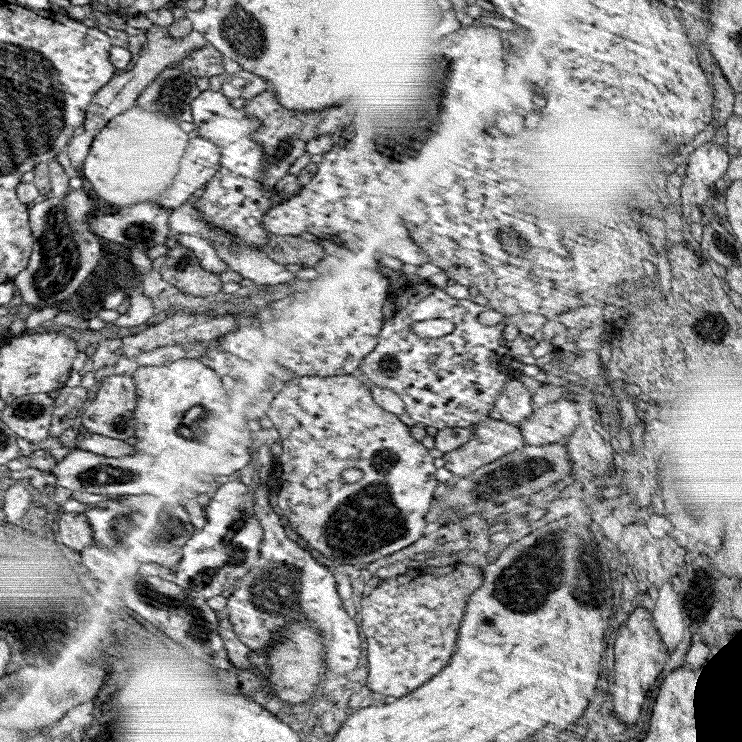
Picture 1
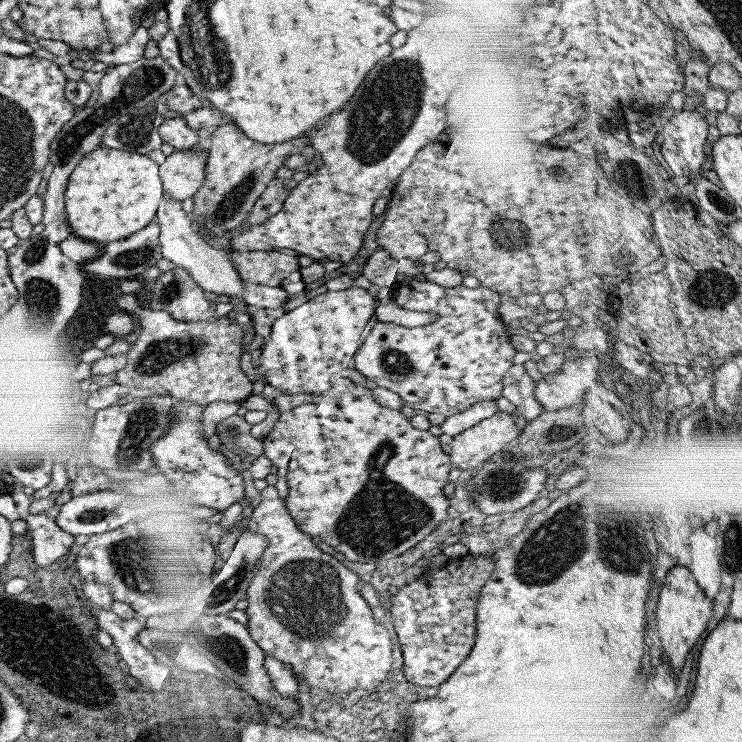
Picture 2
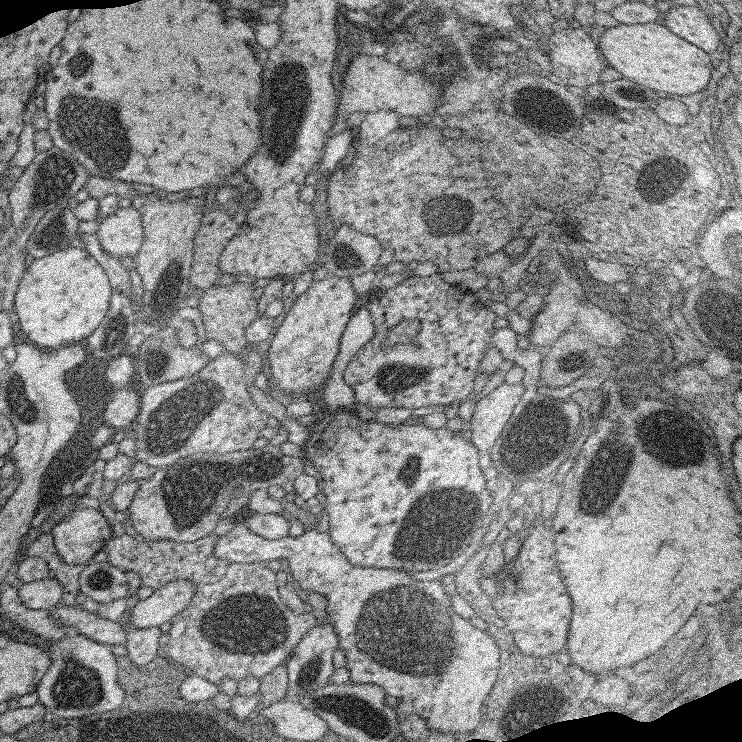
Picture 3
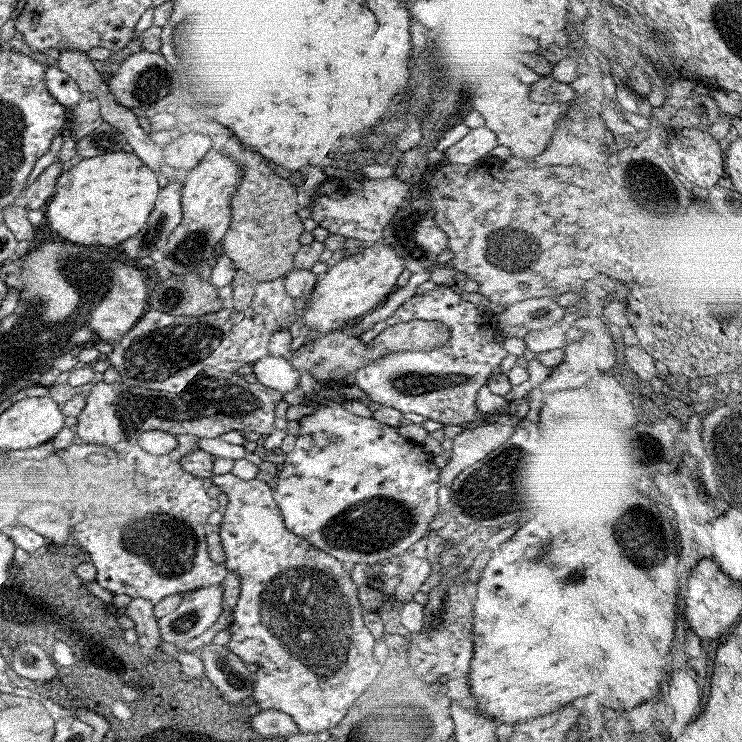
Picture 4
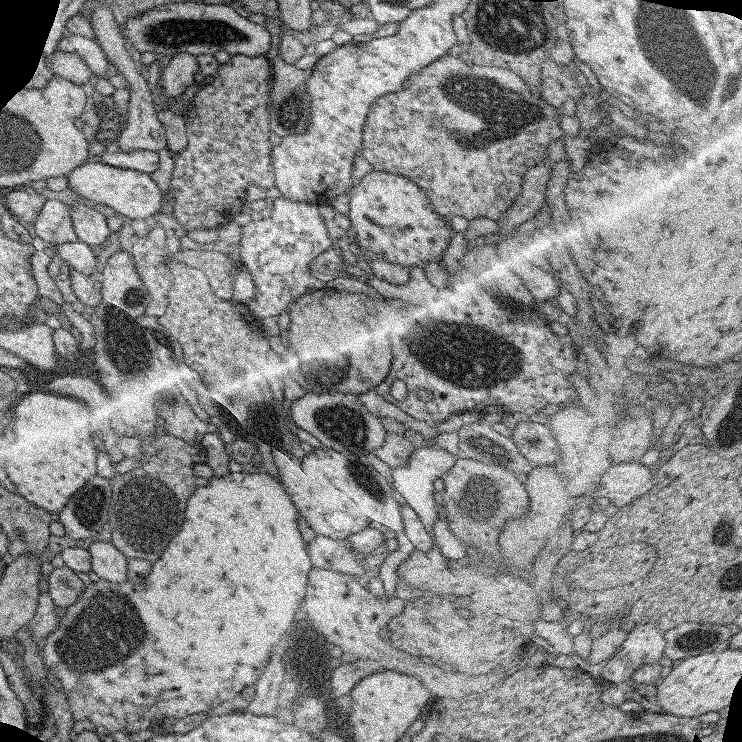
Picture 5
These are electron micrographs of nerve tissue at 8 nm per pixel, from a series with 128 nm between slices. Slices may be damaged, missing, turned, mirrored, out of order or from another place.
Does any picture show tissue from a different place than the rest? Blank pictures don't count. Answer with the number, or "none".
none

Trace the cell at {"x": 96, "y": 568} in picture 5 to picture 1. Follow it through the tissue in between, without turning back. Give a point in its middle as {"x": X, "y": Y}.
{"x": 201, "y": 159}

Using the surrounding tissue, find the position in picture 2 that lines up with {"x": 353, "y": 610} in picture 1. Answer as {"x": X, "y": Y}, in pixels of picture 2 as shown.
{"x": 381, "y": 603}

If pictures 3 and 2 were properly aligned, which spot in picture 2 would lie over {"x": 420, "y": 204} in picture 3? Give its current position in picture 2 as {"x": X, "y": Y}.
{"x": 489, "y": 222}

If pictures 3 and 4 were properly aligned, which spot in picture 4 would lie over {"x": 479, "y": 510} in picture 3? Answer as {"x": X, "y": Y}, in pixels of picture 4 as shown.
{"x": 425, "y": 526}

